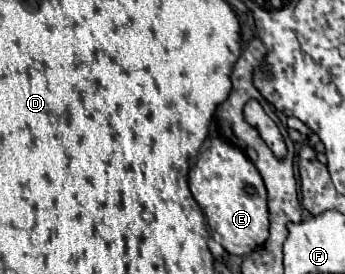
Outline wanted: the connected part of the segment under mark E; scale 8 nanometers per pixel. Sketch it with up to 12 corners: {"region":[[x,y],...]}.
{"region":[[213,139],[189,171],[211,235],[231,255],[269,237],[257,167]]}

